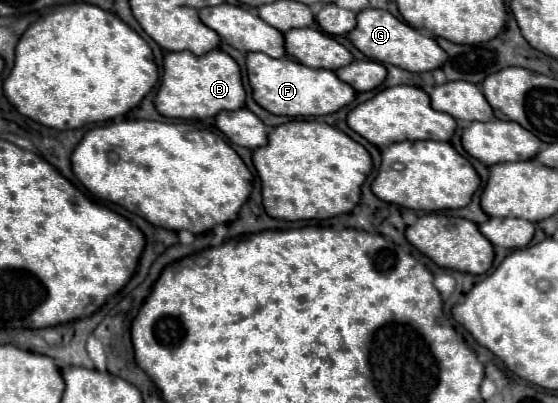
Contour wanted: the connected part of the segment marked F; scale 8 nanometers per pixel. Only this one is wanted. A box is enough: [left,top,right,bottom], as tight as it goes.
[247,52,355,116]

